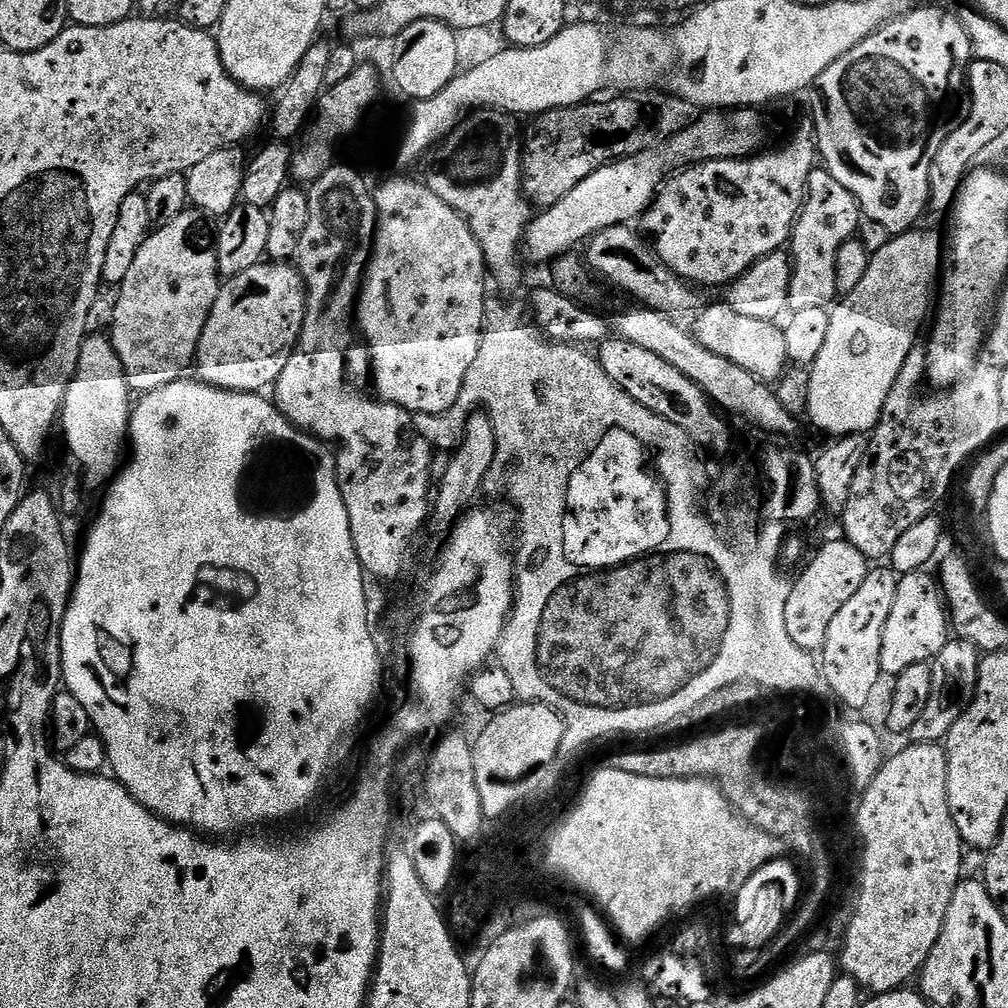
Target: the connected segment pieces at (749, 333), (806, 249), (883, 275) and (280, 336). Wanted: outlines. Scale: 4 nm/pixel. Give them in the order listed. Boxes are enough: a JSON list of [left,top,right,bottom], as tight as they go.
[[694,302,790,382],[788,166,862,313],[806,231,942,438],[195,262,308,393]]

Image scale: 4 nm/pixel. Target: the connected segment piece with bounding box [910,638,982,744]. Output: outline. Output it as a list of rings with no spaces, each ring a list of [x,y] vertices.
[[[959,638],[949,639],[948,644],[931,661],[932,677],[934,678],[934,690],[930,694],[930,702],[926,706],[922,718],[914,722],[910,733],[913,741],[921,744],[935,744],[943,741],[958,722],[960,715],[964,713],[971,699],[976,694],[976,683],[980,677],[980,662],[982,653],[970,642]]]

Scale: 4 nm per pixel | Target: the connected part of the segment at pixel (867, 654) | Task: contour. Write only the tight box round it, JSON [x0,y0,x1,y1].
[822,566,900,710]

